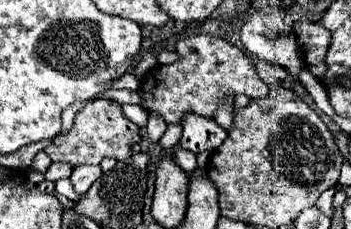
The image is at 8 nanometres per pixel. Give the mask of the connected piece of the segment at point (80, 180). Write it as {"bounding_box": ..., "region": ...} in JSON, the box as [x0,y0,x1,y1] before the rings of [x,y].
{"bounding_box":[69,165,101,193],"region":[[[101,165],[95,167],[75,167],[73,175],[69,177],[73,183],[73,189],[77,193],[87,193],[87,189],[95,183],[95,179],[99,179],[101,175]]]}

